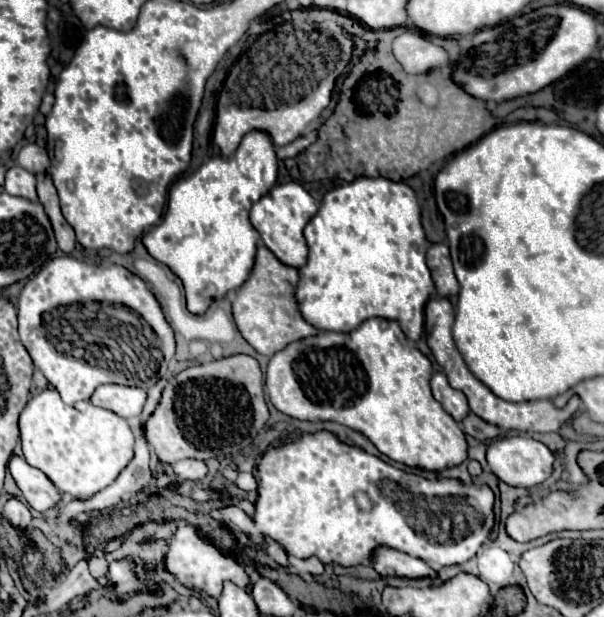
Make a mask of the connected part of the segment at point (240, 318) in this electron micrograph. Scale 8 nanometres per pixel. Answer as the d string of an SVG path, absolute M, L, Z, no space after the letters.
M260 245L250 277L236 289L236 299L232 301L232 313L238 331L258 353L270 357L282 347L286 347L286 343L318 333L312 325L308 325L302 319L296 307L294 301L296 283L298 283L298 269L284 265L282 261L276 259L276 255L268 247Z

